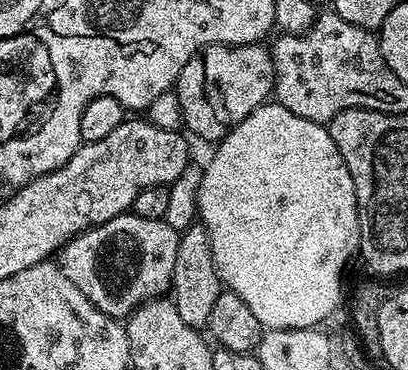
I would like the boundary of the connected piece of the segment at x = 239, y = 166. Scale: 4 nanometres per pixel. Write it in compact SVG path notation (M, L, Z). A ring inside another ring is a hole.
M265 102L255 108L242 122L238 122L223 140L215 145L216 153L212 161L205 163L204 177L197 192L197 208L199 223L204 225L210 238L212 257L216 263L216 272L227 291L238 294L246 306L254 313L254 318L265 329L270 328L314 328L323 325L323 320L340 304L340 279L344 276L344 267L357 255L360 246L360 223L358 222L358 206L354 178L350 178L350 170L338 150L334 146L334 138L330 138L327 127L315 124L306 118L298 118L298 114L290 114L286 106L275 102Z

